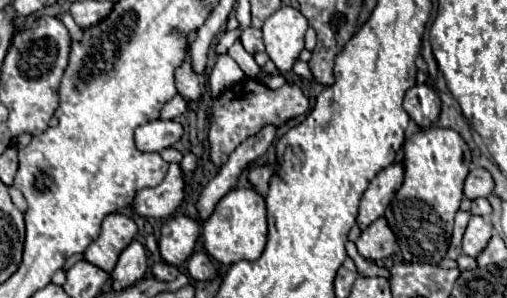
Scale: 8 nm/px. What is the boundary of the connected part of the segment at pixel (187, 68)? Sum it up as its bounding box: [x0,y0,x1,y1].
[174,46,200,100]

